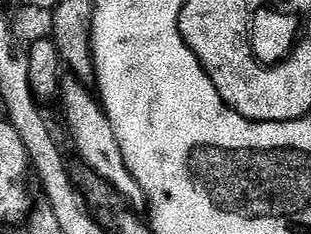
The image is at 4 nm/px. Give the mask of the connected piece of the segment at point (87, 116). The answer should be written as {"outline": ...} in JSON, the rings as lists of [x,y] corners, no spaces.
{"outline":[[[65,76],[61,80],[60,102],[65,126],[73,137],[77,152],[81,156],[80,161],[100,178],[107,180],[107,184],[111,184],[115,192],[119,192],[119,196],[123,196],[123,200],[127,200],[127,204],[134,210],[144,211],[147,206],[145,193],[139,186],[139,180],[135,180],[135,176],[131,174],[131,168],[127,168],[127,160],[123,160],[123,150],[119,148],[119,140],[115,137],[115,128],[111,128],[111,120],[105,114],[105,107],[101,105],[98,95],[78,78]]]}

